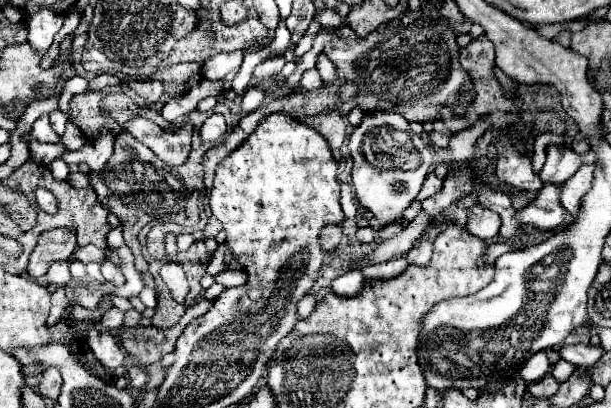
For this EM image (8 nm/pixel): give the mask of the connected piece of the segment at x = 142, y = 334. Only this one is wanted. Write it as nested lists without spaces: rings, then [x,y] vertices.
[[[202,298],[194,306],[188,306],[184,316],[172,328],[154,328],[154,326],[136,326],[126,328],[120,338],[122,346],[128,350],[132,364],[148,366],[158,362],[162,356],[174,352],[176,338],[184,332],[190,320],[202,316],[212,306],[212,300]]]

